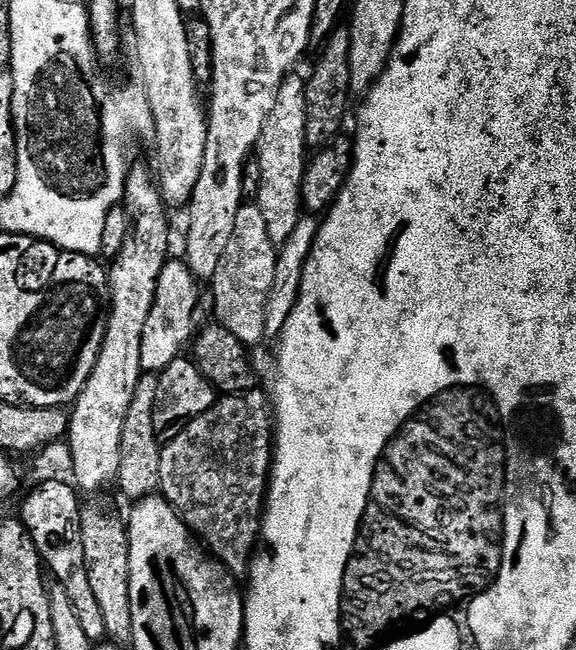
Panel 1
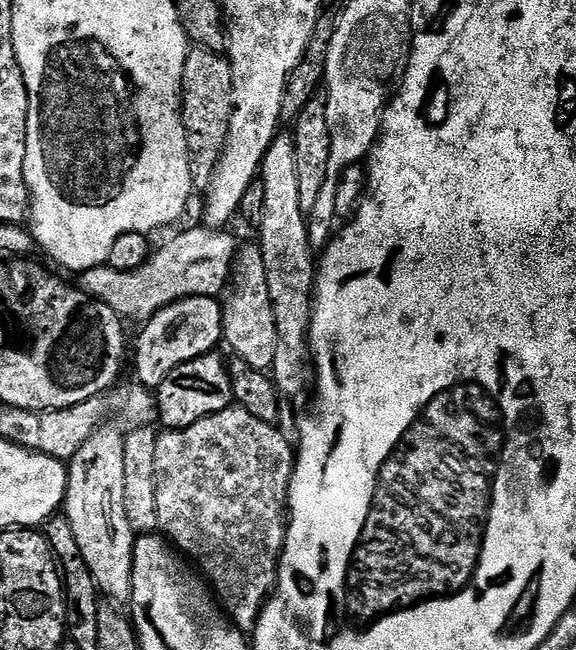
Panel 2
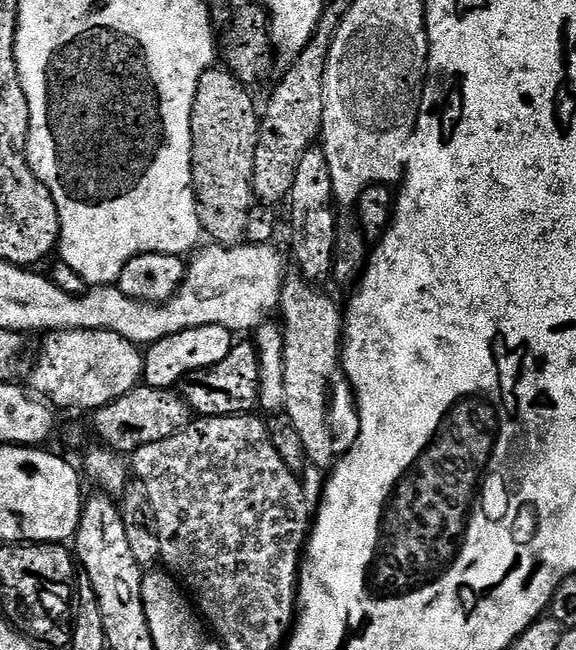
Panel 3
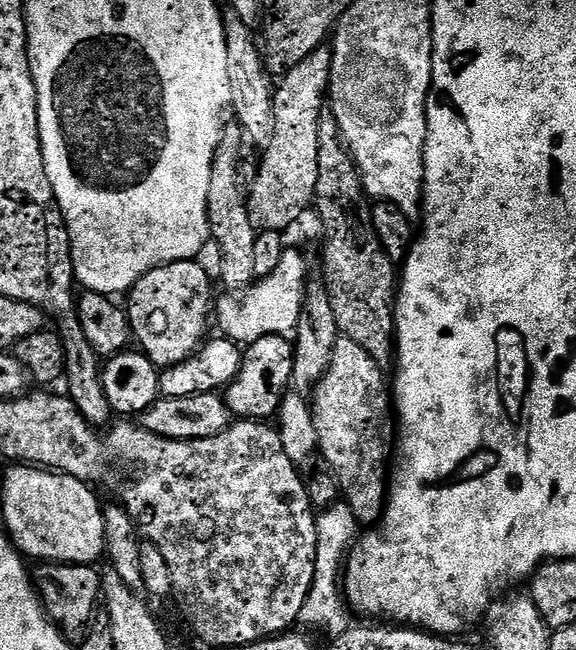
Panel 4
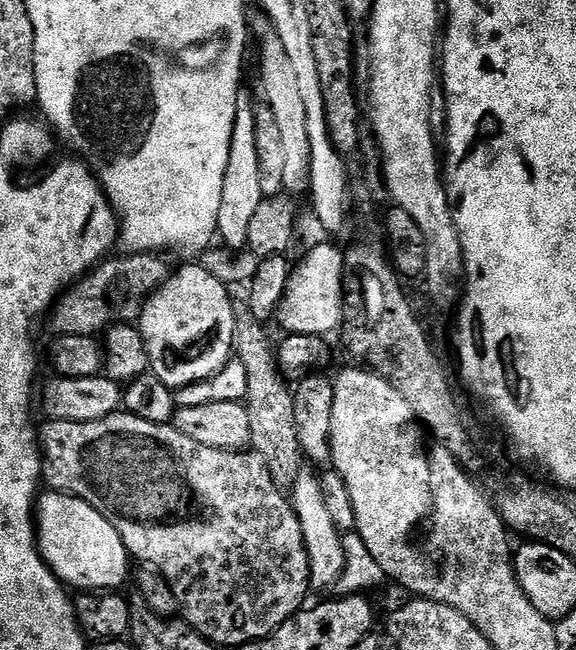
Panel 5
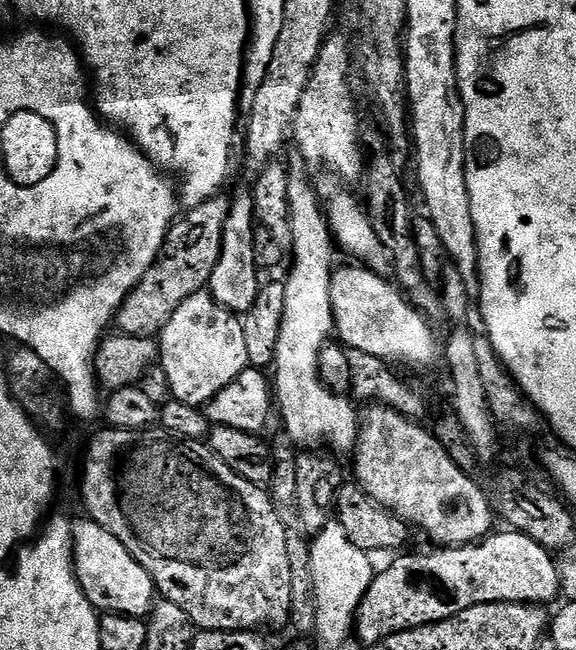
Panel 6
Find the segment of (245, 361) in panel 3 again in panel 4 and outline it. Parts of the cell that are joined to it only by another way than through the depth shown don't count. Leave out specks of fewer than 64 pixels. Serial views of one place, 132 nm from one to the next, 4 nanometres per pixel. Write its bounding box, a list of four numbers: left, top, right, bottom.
[222,335,293,422]

